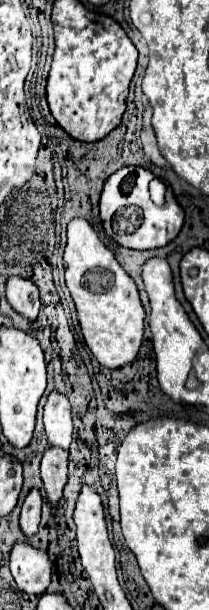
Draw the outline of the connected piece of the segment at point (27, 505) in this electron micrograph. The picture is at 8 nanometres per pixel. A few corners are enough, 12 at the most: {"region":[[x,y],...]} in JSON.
{"region":[[31,490],[21,506],[19,528],[37,534],[41,494]]}

